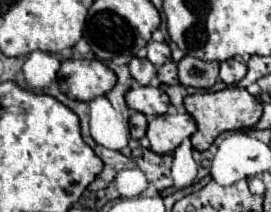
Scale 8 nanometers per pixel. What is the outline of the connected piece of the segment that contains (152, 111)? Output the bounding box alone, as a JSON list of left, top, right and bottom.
[126,86,170,116]

